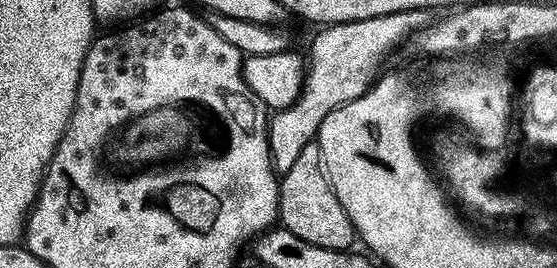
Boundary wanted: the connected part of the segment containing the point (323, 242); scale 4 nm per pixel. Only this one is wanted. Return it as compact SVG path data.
M316 140L307 143L303 151L299 151L295 163L280 174L277 191L277 215L280 228L291 231L303 243L315 243L315 247L328 249L353 249L355 230L347 211L343 211L343 203L335 195L329 182L329 176L323 163L323 151Z

